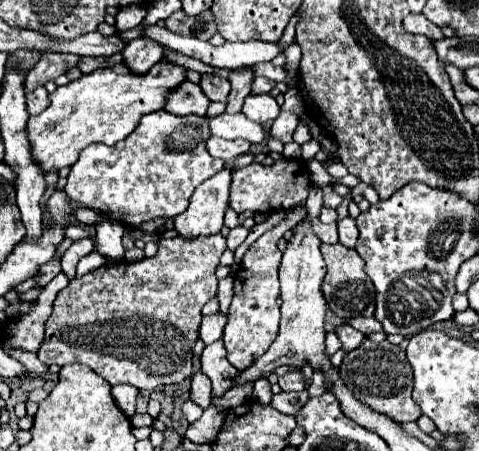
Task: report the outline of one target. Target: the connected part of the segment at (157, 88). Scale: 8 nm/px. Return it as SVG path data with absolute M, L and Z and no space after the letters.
M161 59L145 75L133 75L119 63L57 87L57 91L49 95L49 107L27 121L33 161L41 167L43 175L47 175L49 171L71 167L91 143L115 145L117 141L123 141L137 127L139 117L163 109L165 93L181 81L185 81L185 69Z

